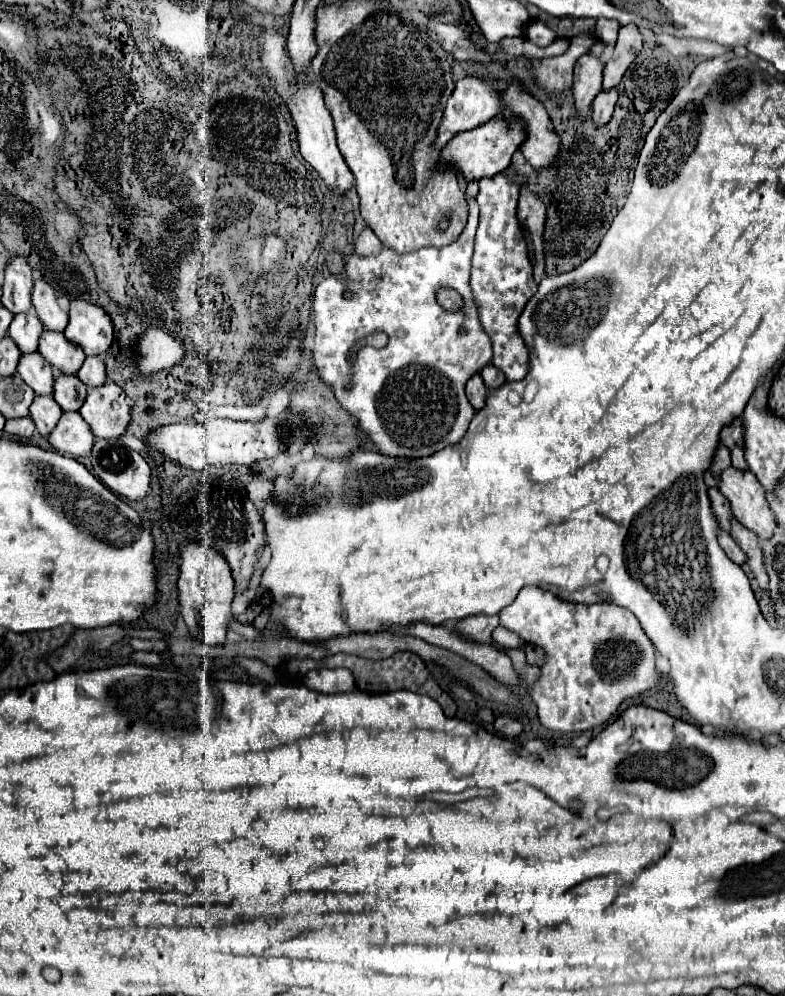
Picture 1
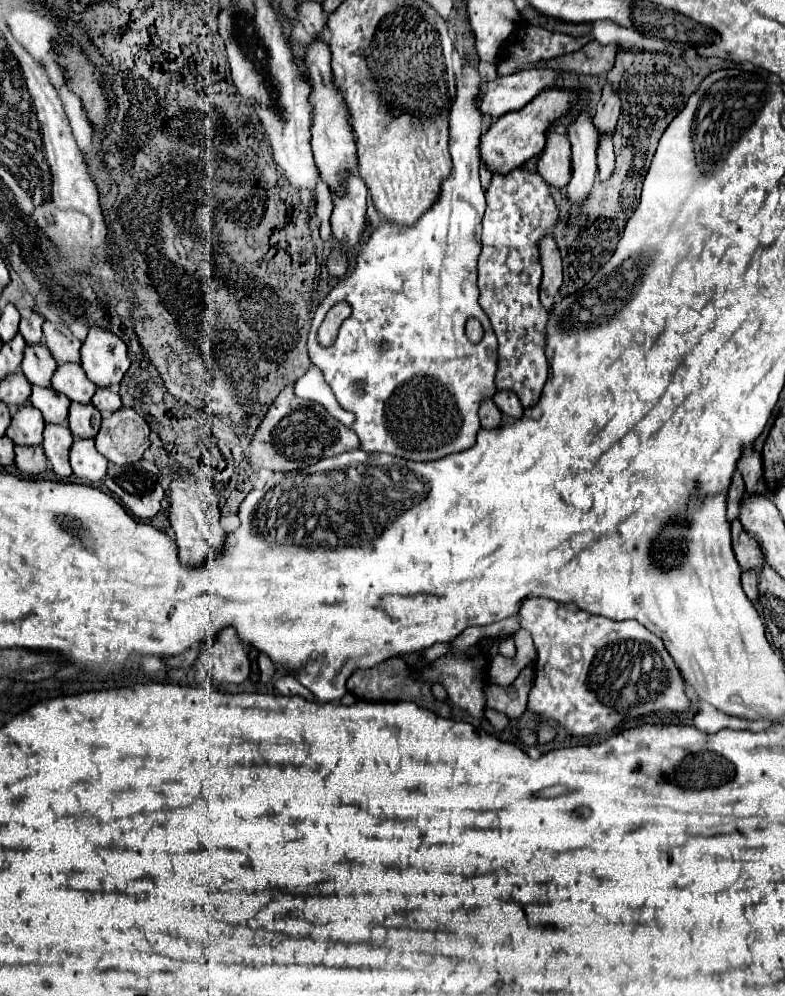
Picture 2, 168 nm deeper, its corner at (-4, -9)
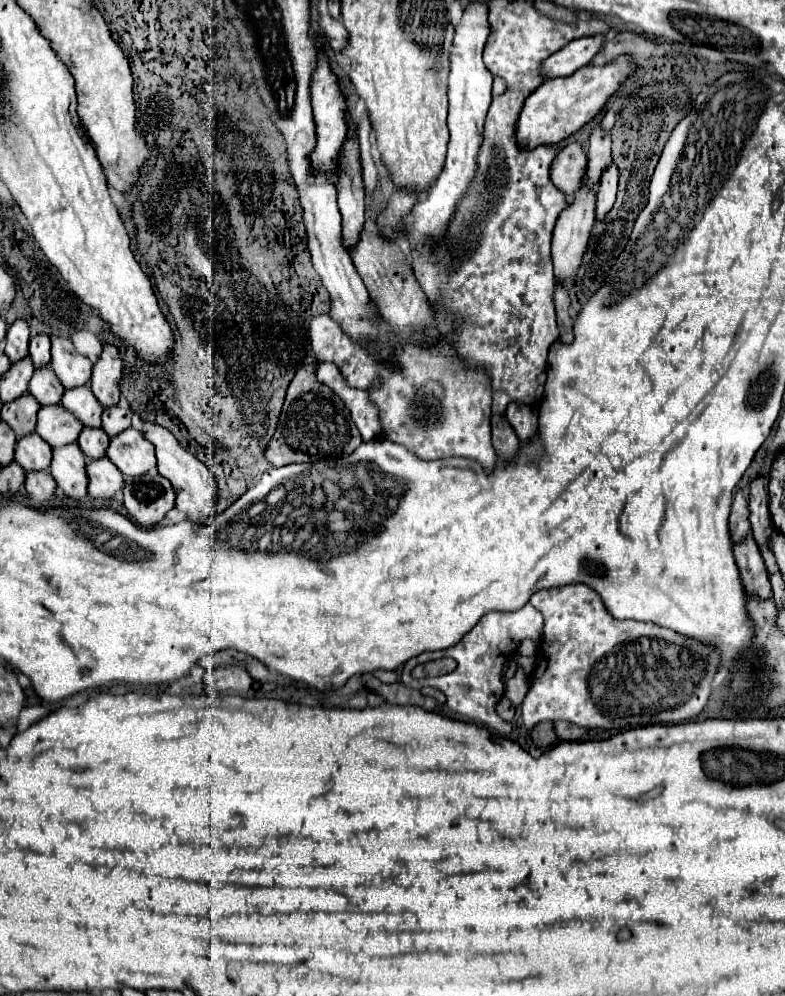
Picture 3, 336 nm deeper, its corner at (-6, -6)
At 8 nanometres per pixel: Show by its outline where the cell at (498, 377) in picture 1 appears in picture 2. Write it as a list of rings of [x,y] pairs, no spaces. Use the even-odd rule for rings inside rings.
[[[505,389],[503,391],[497,391],[495,397],[493,397],[493,401],[501,409],[501,413],[507,415],[507,417],[515,417],[517,419],[517,417],[523,415],[523,407],[521,407],[521,403],[515,397],[513,391],[505,391]]]

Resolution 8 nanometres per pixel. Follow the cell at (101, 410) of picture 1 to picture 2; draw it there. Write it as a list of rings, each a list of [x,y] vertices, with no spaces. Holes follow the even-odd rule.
[[[123,407],[103,417],[95,447],[115,465],[135,463],[149,447],[149,425],[133,407]]]

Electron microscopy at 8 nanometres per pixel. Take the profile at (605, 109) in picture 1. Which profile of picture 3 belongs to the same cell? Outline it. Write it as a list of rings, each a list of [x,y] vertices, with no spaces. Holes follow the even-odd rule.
[[[611,164],[611,168],[605,170],[605,174],[601,176],[599,190],[597,190],[597,208],[595,208],[597,222],[601,222],[605,218],[605,214],[613,208],[615,192],[617,192],[617,178],[619,178],[619,172],[617,172],[615,164]]]

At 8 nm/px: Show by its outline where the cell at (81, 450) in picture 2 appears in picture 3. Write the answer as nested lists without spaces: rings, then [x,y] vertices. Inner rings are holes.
[[[109,458],[101,460],[91,460],[87,464],[87,476],[89,476],[89,494],[97,500],[109,500],[123,488],[123,474],[109,462]]]

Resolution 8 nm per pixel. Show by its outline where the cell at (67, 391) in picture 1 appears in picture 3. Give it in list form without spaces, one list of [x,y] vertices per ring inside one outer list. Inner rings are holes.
[[[83,428],[77,444],[89,460],[97,460],[105,456],[105,448],[109,446],[109,436],[101,428]]]

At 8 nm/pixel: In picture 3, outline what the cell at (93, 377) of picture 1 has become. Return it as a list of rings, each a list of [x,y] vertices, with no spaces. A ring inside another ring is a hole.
[[[113,406],[103,412],[103,430],[113,438],[121,434],[121,430],[127,430],[131,426],[131,416],[127,408]]]

